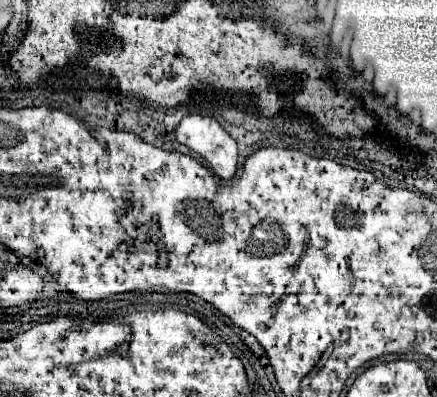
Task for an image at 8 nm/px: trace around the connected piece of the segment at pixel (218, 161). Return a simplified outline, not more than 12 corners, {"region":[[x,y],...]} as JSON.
{"region":[[184,116],[180,144],[218,178],[234,178],[238,144],[216,120]]}

